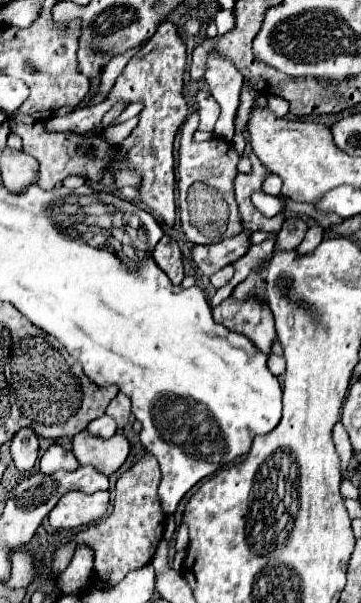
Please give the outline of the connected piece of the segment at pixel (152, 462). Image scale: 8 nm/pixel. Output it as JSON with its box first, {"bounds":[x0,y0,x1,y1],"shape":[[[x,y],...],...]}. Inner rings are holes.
{"bounds":[52,453,166,585],"shape":[[[146,453],[126,473],[122,473],[118,477],[112,513],[106,519],[102,519],[102,521],[86,527],[84,531],[80,531],[72,543],[60,547],[54,553],[54,563],[52,563],[54,575],[60,575],[68,567],[68,563],[74,555],[74,547],[80,543],[92,547],[96,553],[96,557],[94,557],[94,579],[106,579],[112,585],[116,585],[116,581],[124,579],[126,573],[148,565],[154,557],[158,541],[162,539],[164,519],[166,519],[164,511],[160,509],[160,501],[156,497],[158,483],[160,483],[158,461],[152,453]]]}

